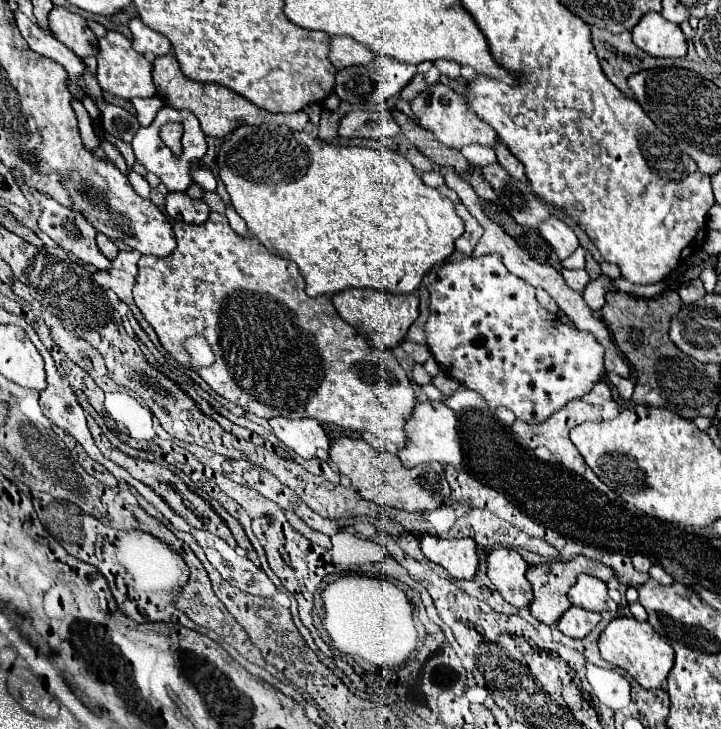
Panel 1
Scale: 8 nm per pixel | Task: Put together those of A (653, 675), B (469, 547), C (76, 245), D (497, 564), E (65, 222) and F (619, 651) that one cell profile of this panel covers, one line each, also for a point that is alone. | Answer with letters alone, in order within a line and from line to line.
A F
B
C E
D

